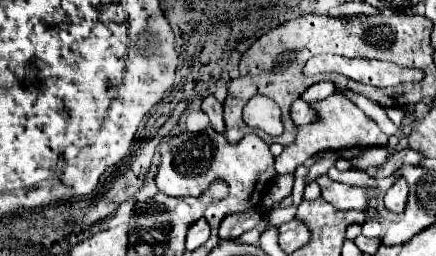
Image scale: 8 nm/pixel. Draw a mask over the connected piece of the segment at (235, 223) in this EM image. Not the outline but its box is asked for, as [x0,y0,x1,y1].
[220,209,260,239]

